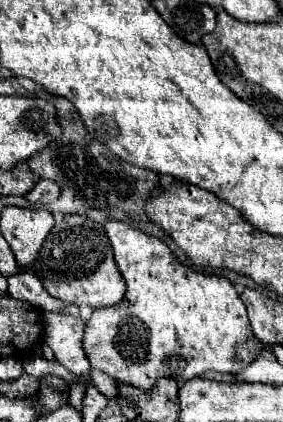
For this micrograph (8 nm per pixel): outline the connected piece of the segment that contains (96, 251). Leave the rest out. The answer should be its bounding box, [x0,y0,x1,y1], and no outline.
[33,215,125,309]

